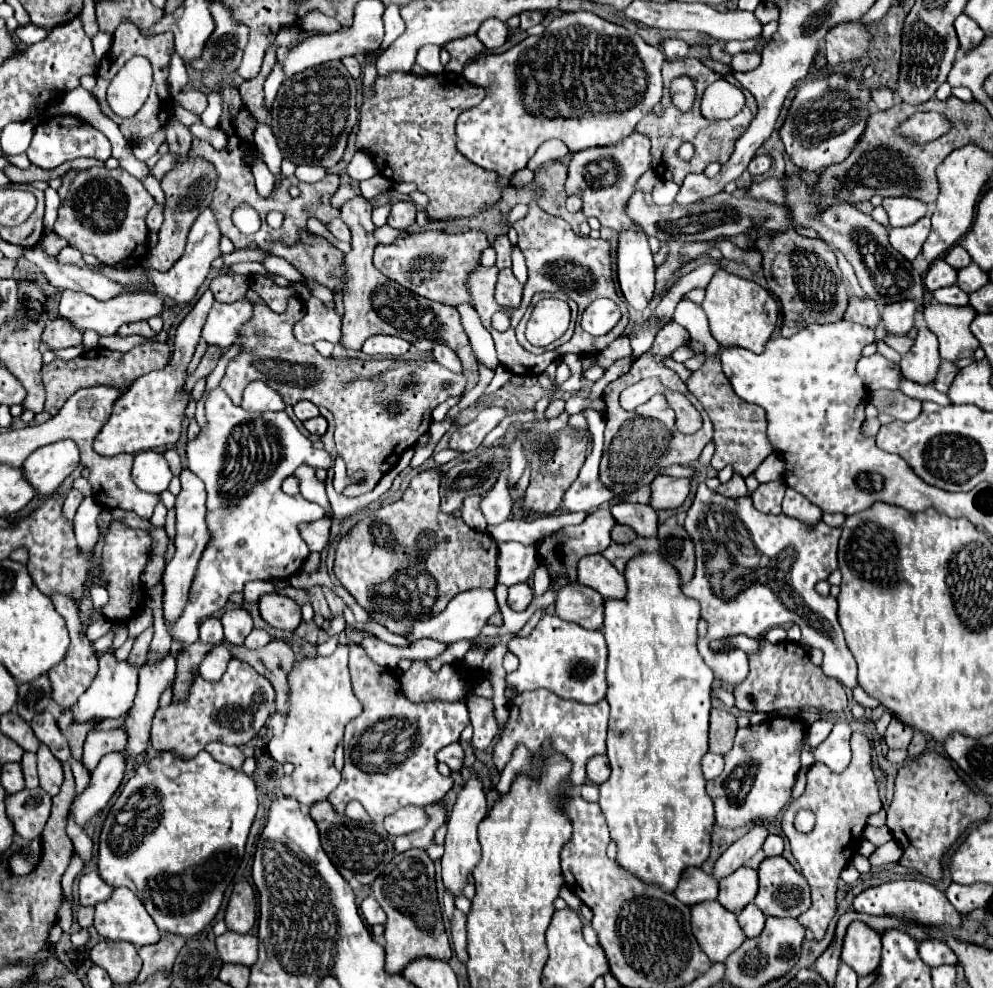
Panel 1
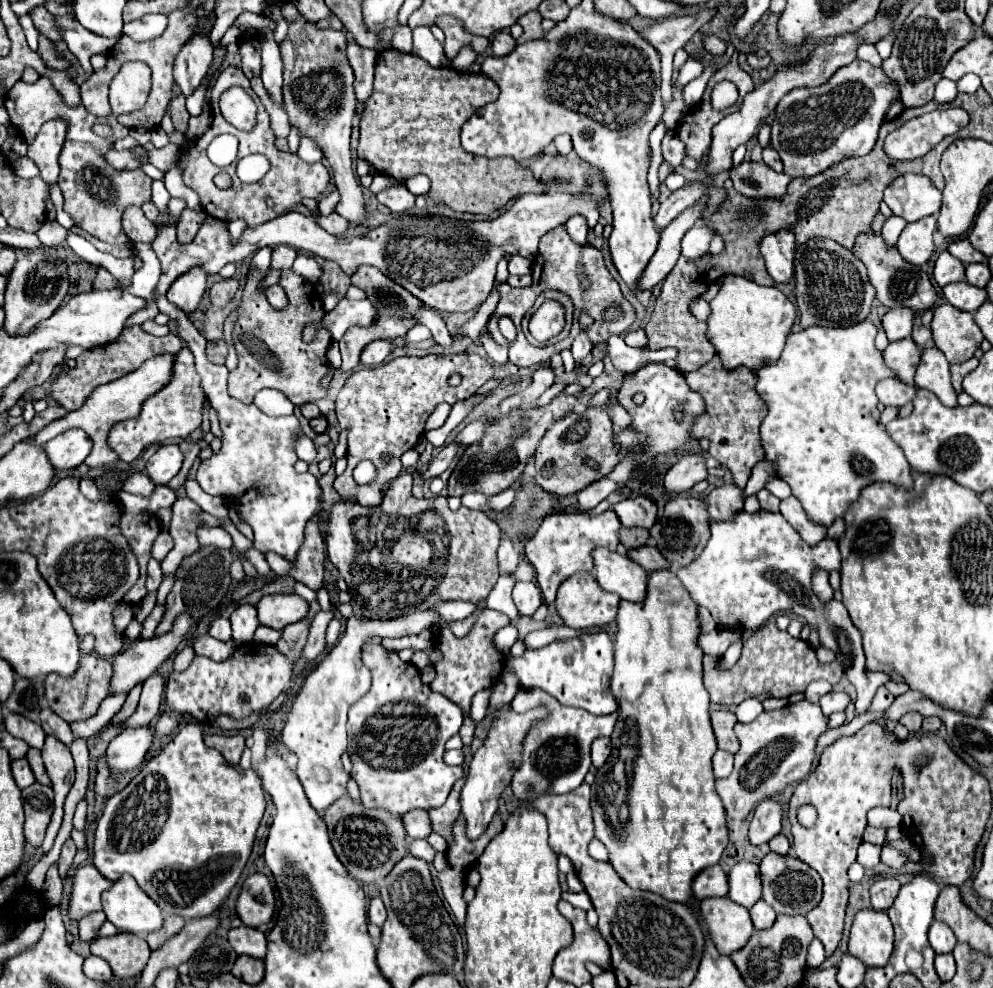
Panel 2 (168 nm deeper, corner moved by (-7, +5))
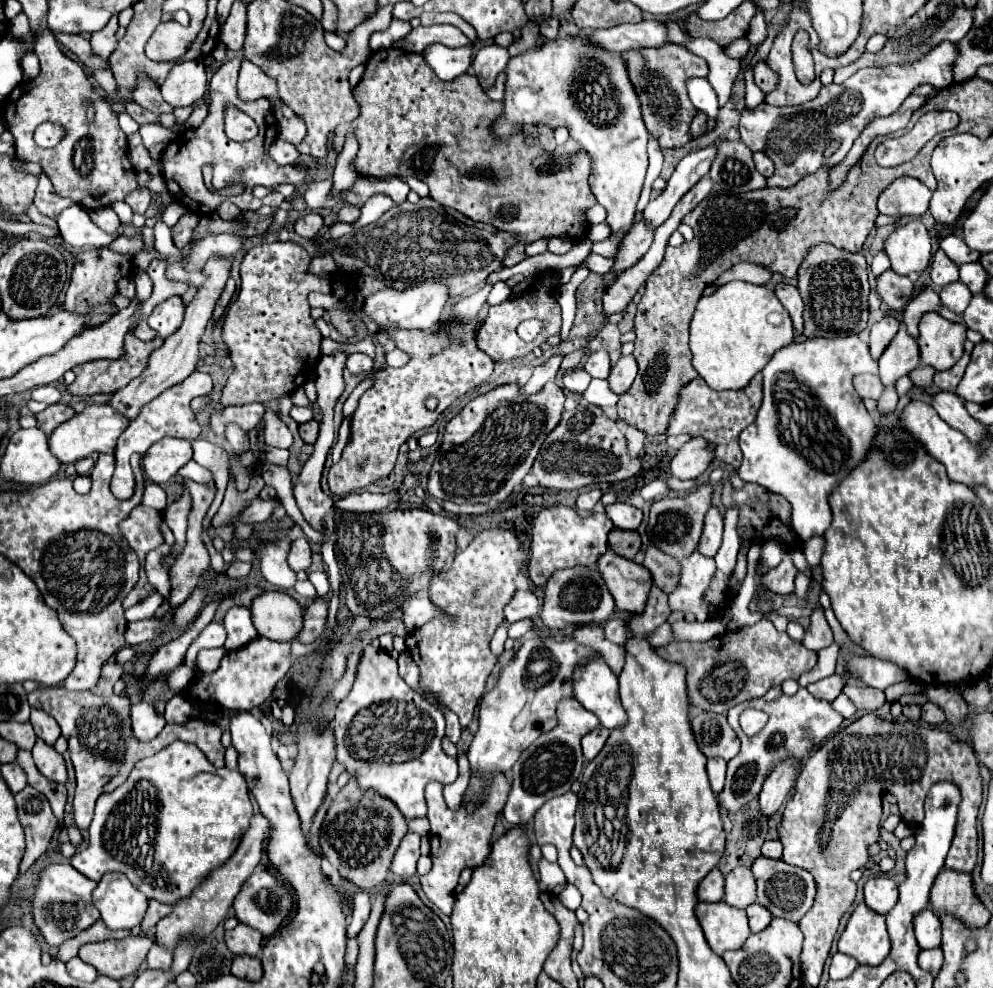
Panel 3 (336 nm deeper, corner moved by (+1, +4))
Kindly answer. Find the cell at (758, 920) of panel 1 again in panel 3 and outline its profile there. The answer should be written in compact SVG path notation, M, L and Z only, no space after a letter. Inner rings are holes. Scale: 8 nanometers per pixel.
M754 903L754 905L746 907L746 913L748 913L750 929L752 929L754 933L758 933L758 931L766 929L766 927L770 925L770 921L772 921L772 915L768 913L768 909L764 909L764 907L762 907L762 905L758 905L758 903Z

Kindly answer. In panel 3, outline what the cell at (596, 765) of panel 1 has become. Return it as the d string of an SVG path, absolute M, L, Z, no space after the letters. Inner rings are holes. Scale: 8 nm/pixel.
M602 727L602 729L594 729L592 733L588 733L588 735L582 737L582 751L584 751L584 757L588 761L592 761L600 753L600 749L604 747L608 735L610 735L610 731Z

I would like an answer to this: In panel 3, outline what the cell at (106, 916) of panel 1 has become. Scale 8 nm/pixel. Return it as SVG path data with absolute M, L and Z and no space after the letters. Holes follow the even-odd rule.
M106 873L92 893L92 903L108 929L132 929L148 911L148 899L122 873Z

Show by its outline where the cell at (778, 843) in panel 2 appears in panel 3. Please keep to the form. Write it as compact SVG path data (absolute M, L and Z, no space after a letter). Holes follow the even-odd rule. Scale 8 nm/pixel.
M766 841L762 845L762 855L772 857L772 859L780 859L782 857L782 843L780 841Z

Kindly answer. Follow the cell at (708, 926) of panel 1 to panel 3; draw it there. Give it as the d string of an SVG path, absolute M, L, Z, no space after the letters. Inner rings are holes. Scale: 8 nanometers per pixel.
M698 903L696 917L704 929L706 941L716 955L728 949L740 949L750 935L746 911L728 903Z

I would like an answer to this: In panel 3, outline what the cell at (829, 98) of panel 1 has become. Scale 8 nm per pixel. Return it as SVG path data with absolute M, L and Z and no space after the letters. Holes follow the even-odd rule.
M944 41L936 49L932 49L928 57L908 67L888 65L882 69L878 67L858 69L842 85L836 83L824 85L818 97L802 105L774 107L768 103L760 103L752 111L744 109L740 117L742 141L750 151L762 151L774 161L776 171L772 177L768 177L768 187L792 187L802 177L818 171L824 165L822 157L824 147L834 139L840 139L840 147L830 157L828 165L838 165L848 155L852 143L858 139L862 129L872 119L894 113L902 105L902 101L912 93L912 89L918 87L920 83L930 83L932 87L938 89L952 85L952 69L956 59L958 47L950 41Z

